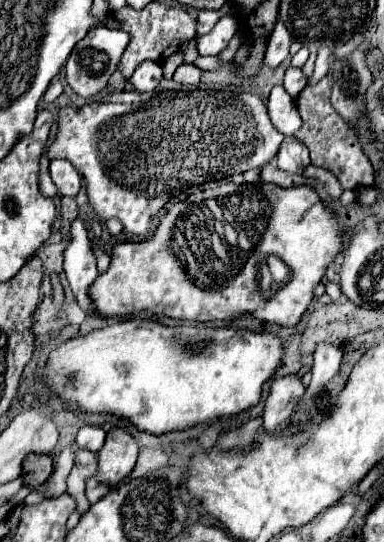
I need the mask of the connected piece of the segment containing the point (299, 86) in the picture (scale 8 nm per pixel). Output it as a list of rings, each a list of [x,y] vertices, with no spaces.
[[[287,68],[287,72],[285,72],[285,82],[283,82],[283,86],[285,86],[285,90],[295,98],[305,86],[307,86],[307,76],[303,74],[303,70],[301,68]]]

